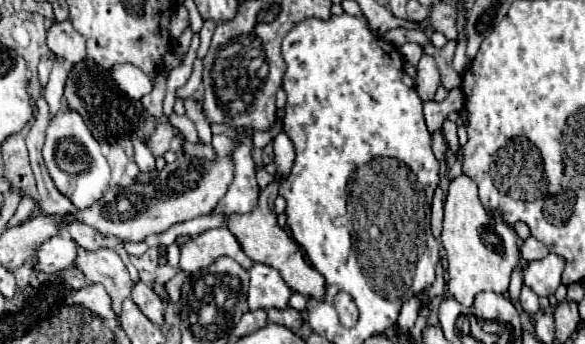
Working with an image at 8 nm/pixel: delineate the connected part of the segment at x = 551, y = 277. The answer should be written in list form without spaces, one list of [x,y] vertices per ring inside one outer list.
[[[549,253],[545,259],[529,263],[523,271],[523,279],[525,285],[529,285],[539,297],[549,297],[561,285],[561,273],[563,259],[559,259],[555,253]]]

